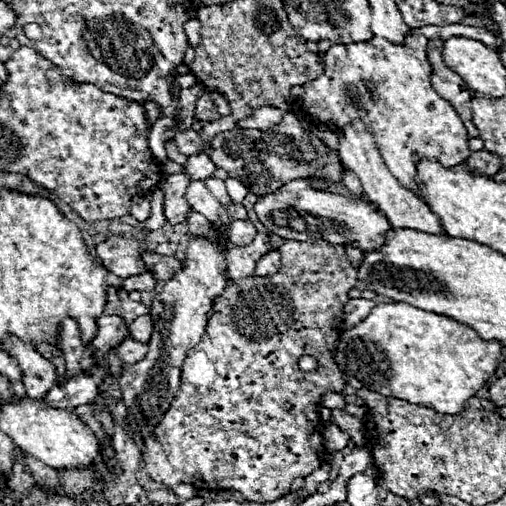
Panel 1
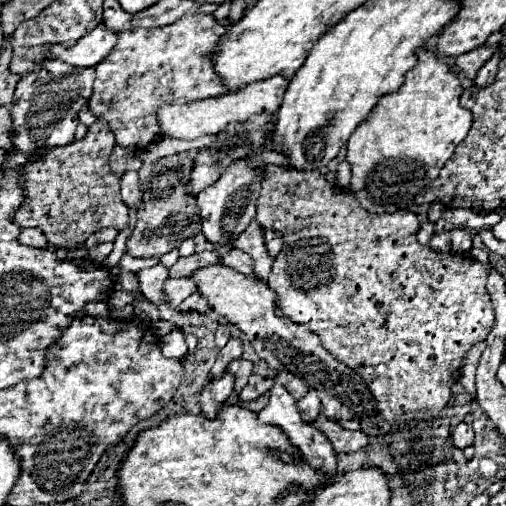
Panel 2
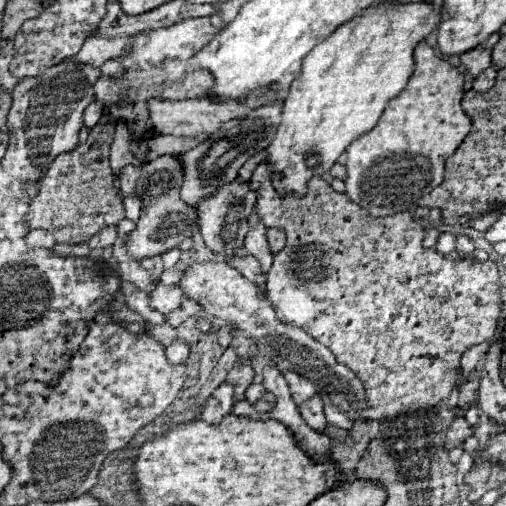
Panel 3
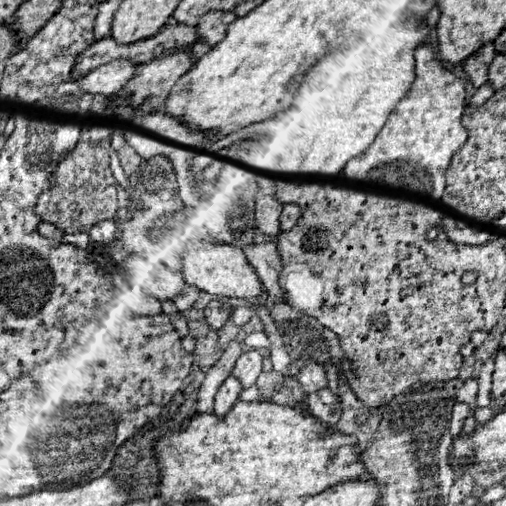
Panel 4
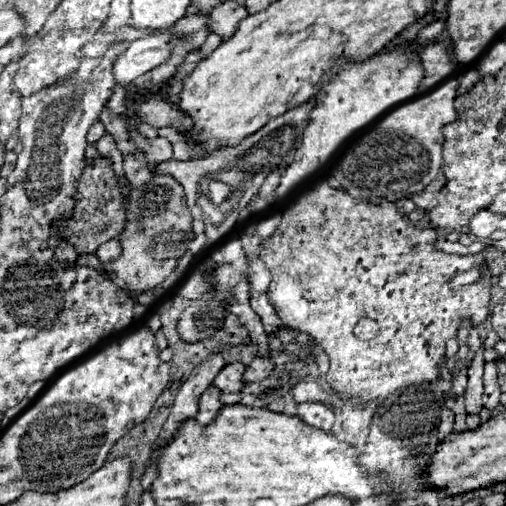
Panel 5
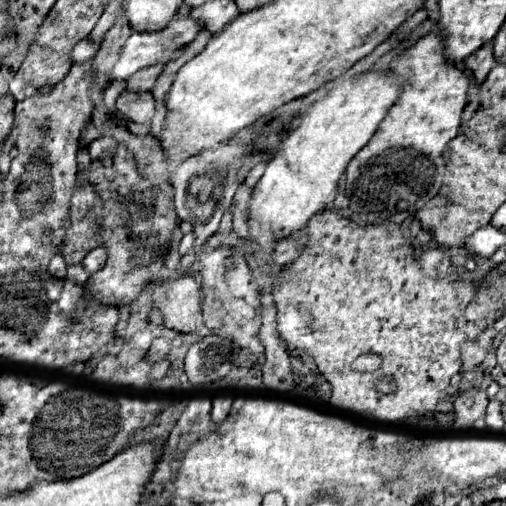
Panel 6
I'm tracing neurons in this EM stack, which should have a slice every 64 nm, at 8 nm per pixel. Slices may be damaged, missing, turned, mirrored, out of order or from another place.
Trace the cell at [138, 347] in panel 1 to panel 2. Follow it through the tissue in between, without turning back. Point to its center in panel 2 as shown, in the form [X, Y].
[309, 408]

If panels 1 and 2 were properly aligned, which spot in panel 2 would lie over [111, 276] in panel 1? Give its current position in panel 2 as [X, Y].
[227, 395]

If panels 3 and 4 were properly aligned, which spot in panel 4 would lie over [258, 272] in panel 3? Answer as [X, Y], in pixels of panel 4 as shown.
[267, 252]

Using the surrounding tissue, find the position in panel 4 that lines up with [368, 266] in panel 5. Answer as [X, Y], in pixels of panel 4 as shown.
[386, 258]

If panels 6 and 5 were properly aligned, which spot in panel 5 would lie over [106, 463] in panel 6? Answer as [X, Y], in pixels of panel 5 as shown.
[95, 472]

